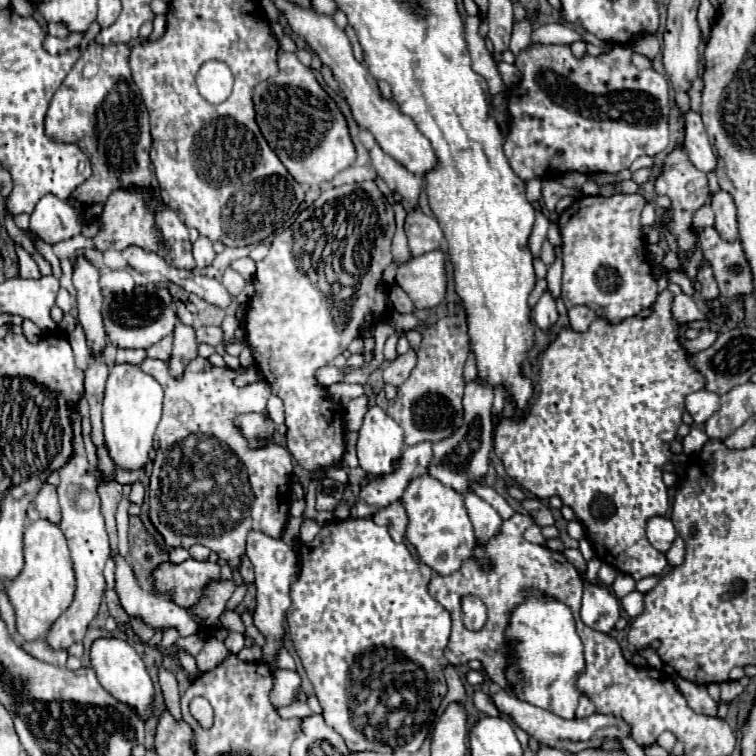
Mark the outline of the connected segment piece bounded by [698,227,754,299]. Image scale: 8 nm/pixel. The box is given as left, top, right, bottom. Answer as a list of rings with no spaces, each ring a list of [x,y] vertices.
[[[714,227],[698,233],[698,241],[704,259],[714,271],[714,279],[722,297],[734,299],[738,295],[750,295],[754,291],[752,273],[740,241],[726,243]]]

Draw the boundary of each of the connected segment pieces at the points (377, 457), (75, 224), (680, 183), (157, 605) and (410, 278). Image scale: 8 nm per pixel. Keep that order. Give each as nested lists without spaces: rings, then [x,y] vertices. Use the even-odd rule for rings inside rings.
[[[378,405],[368,407],[356,443],[360,467],[370,475],[386,475],[392,471],[392,461],[400,457],[402,449],[402,427]]]
[[[46,195],[30,215],[30,229],[48,245],[66,241],[80,233],[82,217],[66,201]]]
[[[676,145],[676,149],[666,155],[664,165],[662,165],[662,171],[656,177],[656,187],[654,189],[656,189],[658,195],[666,195],[670,199],[672,215],[666,221],[662,221],[662,225],[672,235],[676,235],[676,243],[678,243],[680,253],[692,255],[696,251],[696,235],[694,235],[694,229],[692,229],[692,217],[708,201],[710,195],[708,195],[708,177],[706,177],[706,173],[698,171],[690,163],[684,145]]]
[[[116,555],[114,561],[116,561],[116,593],[120,597],[124,611],[130,617],[138,617],[150,627],[156,627],[162,631],[166,631],[168,627],[178,627],[182,637],[196,633],[198,623],[190,619],[186,609],[178,607],[170,599],[152,597],[150,593],[144,593],[136,583],[128,561],[120,555]]]
[[[436,249],[406,261],[396,273],[396,285],[408,293],[416,309],[436,307],[446,297],[444,253]]]

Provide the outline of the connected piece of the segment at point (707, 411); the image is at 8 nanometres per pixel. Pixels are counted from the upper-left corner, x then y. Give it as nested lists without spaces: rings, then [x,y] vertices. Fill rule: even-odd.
[[[702,389],[690,393],[685,400],[686,411],[692,415],[694,423],[706,423],[718,411],[718,395]]]

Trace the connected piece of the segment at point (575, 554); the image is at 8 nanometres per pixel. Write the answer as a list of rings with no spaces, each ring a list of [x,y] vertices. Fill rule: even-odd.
[[[564,549],[564,557],[566,557],[578,571],[584,571],[584,569],[586,569],[586,561],[584,561],[580,549]]]

